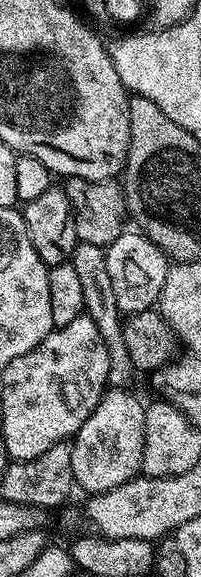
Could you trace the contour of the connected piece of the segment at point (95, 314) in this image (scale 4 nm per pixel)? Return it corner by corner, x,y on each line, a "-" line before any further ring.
78,242
68,261
69,267
74,267
78,275
78,288
82,291
82,304
85,315
96,322
100,334
108,346
110,354
110,378
109,383
114,386
126,386
130,379
136,376
136,369
128,346
124,342
124,314
116,306
116,294
112,291
112,277
108,274
108,262
106,261
106,249
95,244
83,244

